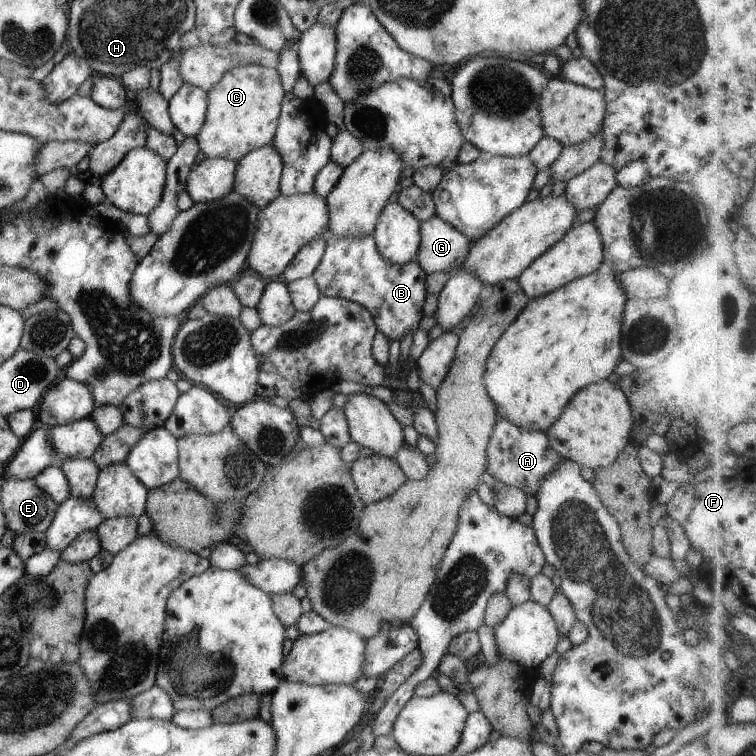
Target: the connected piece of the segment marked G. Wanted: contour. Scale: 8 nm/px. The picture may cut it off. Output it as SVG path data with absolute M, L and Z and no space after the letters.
M435 214L421 223L421 243L415 260L427 275L451 275L468 256L470 242L463 232Z

